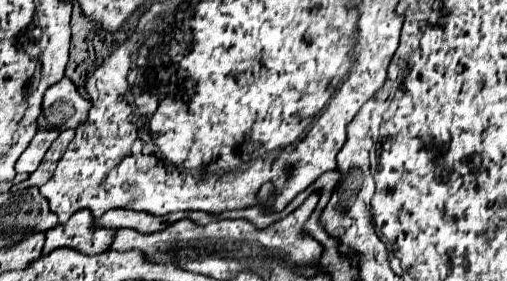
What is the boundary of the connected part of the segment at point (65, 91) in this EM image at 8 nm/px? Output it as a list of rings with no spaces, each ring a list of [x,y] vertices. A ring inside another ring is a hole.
[[[63,78],[45,92],[43,112],[37,124],[39,128],[59,132],[67,128],[77,128],[79,122],[85,120],[89,108],[91,102],[77,92],[77,86],[69,78]]]

